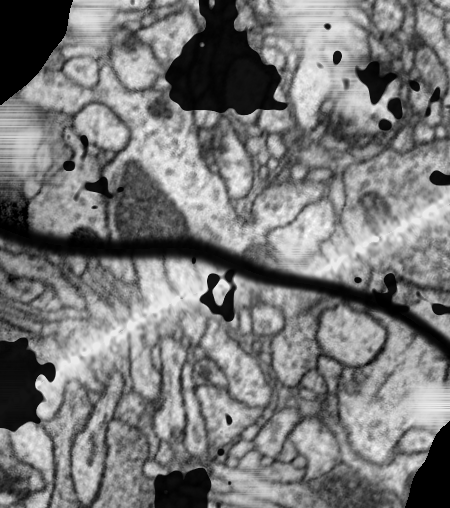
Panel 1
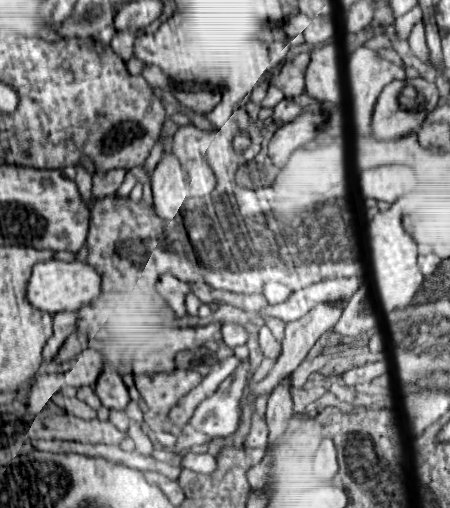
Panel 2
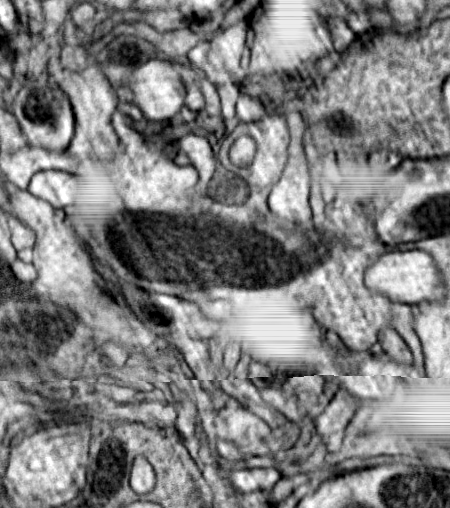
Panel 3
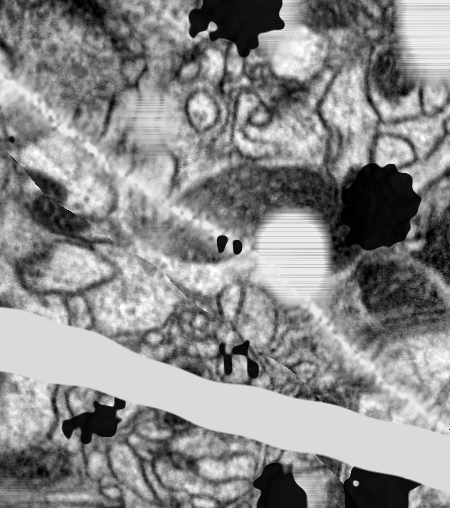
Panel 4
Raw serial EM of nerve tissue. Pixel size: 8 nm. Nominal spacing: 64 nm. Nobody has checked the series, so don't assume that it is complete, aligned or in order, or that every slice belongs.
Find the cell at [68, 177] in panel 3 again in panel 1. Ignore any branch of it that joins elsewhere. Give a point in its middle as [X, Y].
[95, 124]

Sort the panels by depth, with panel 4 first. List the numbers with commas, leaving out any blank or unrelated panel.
4, 3, 2, 1

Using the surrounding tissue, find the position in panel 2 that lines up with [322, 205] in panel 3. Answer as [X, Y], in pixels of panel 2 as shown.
[141, 214]

